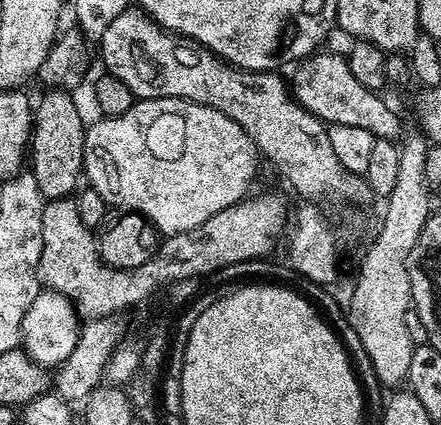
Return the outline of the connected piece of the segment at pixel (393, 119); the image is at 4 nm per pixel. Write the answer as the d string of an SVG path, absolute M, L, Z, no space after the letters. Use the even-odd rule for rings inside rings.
M324 51L308 56L296 68L298 71L293 75L293 83L291 79L292 98L326 125L355 125L358 129L369 130L377 139L396 140L402 134L400 117L380 99L382 96L378 92L368 91L355 81L355 77L351 77L349 61L344 54L332 55Z

